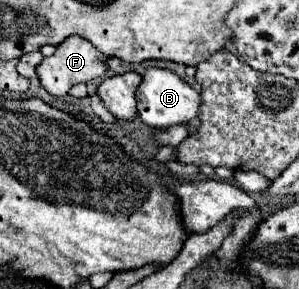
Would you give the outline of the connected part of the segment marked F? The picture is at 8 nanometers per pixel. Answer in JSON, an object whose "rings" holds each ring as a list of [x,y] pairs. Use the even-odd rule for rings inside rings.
{"rings":[[[71,37],[71,39],[65,39],[55,55],[51,57],[45,57],[43,63],[37,67],[37,75],[39,75],[39,81],[41,85],[51,93],[51,95],[67,95],[67,91],[75,85],[75,83],[87,83],[91,79],[97,79],[97,77],[105,77],[107,71],[109,71],[109,61],[113,57],[109,55],[103,55],[99,49],[95,49],[87,39],[79,39],[79,37]]]}

